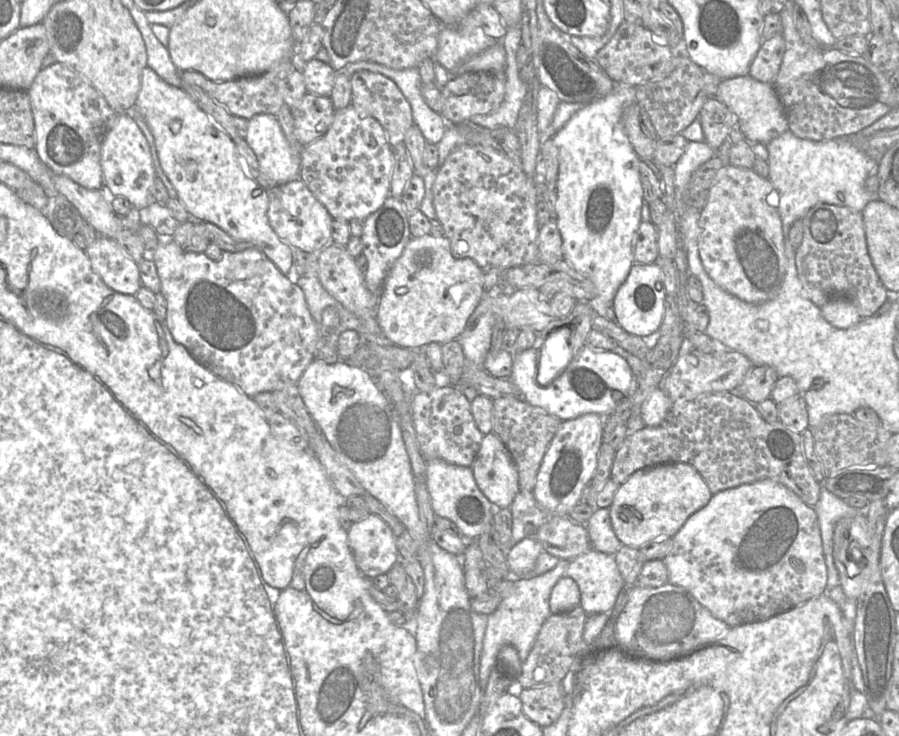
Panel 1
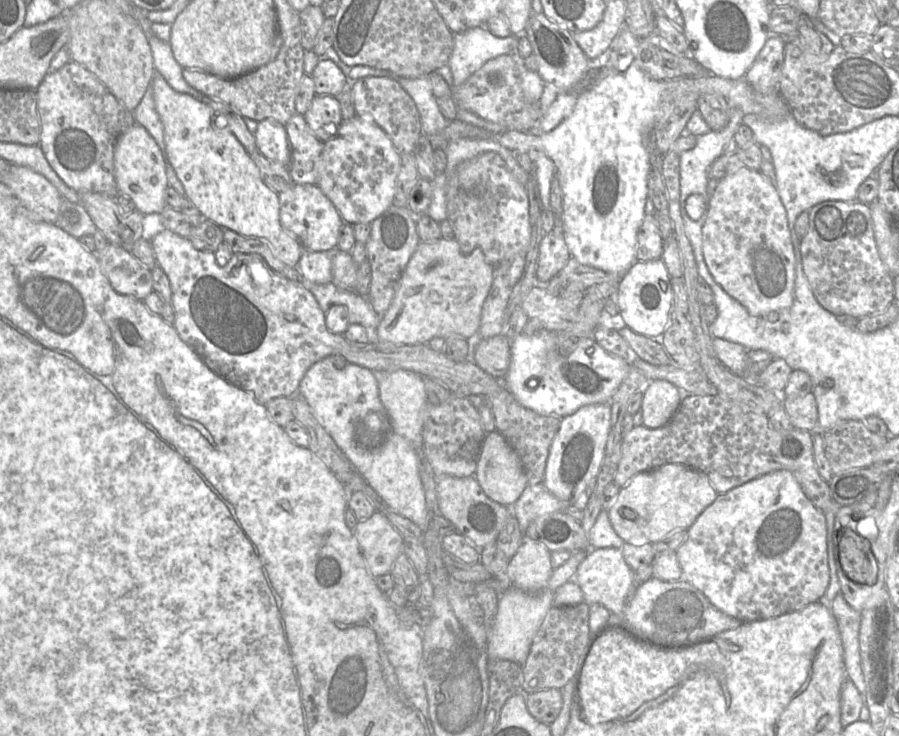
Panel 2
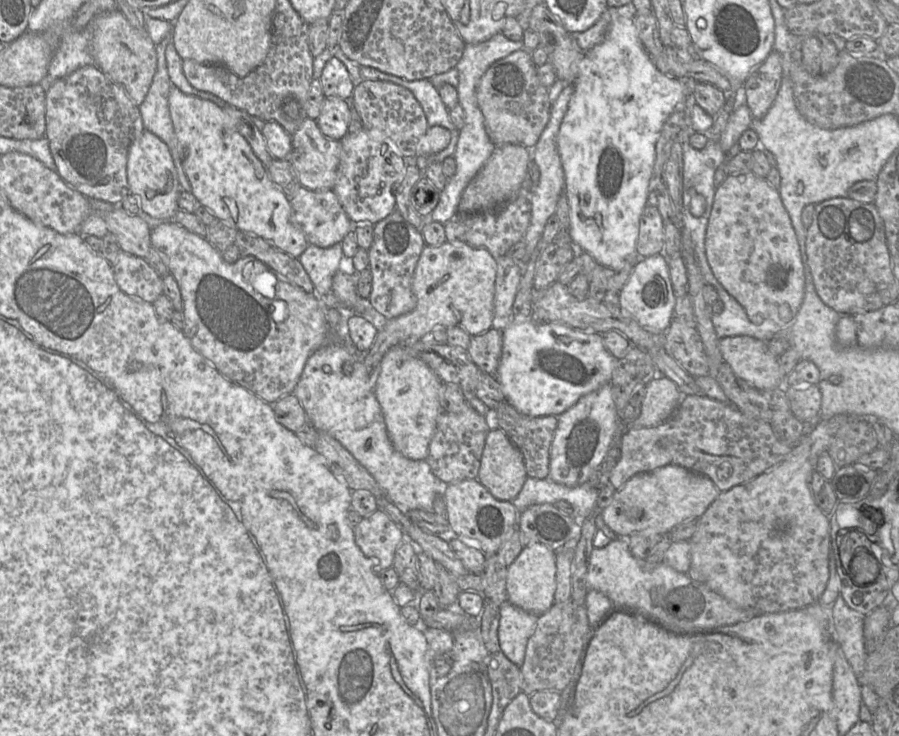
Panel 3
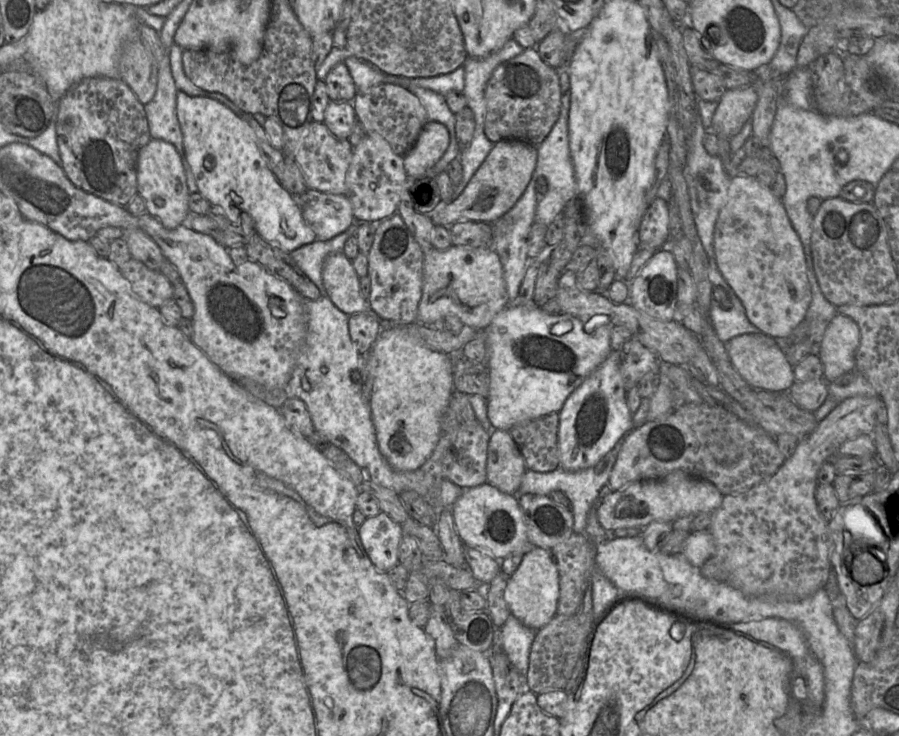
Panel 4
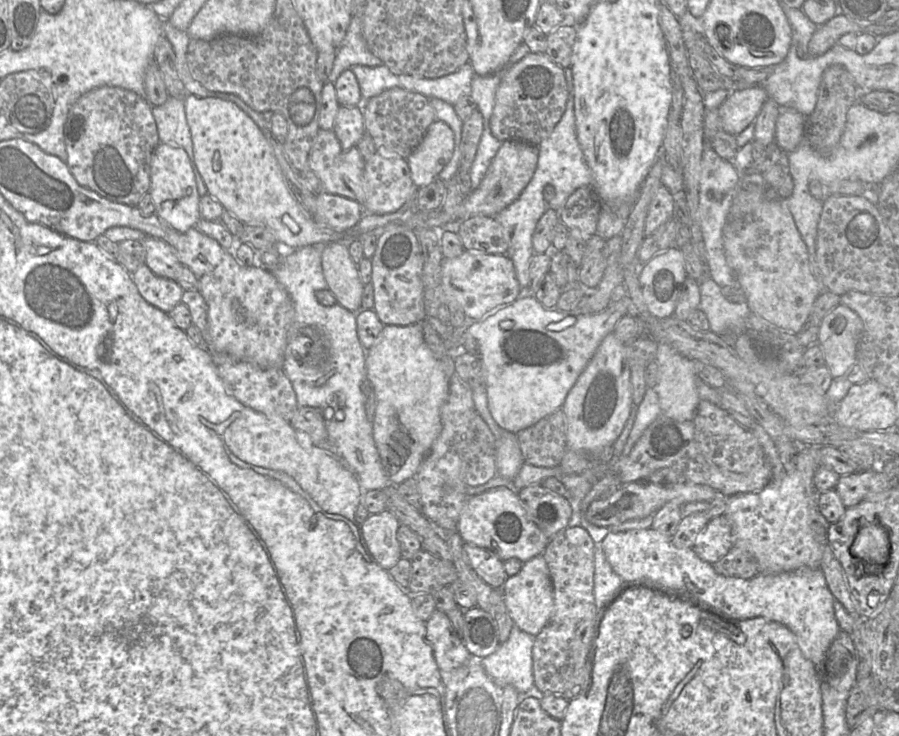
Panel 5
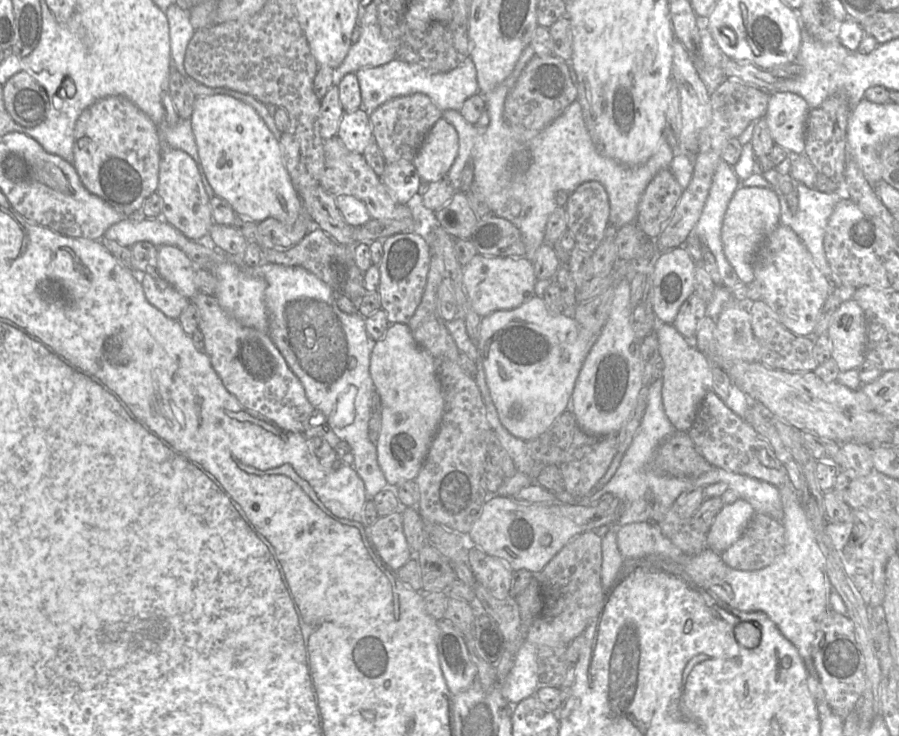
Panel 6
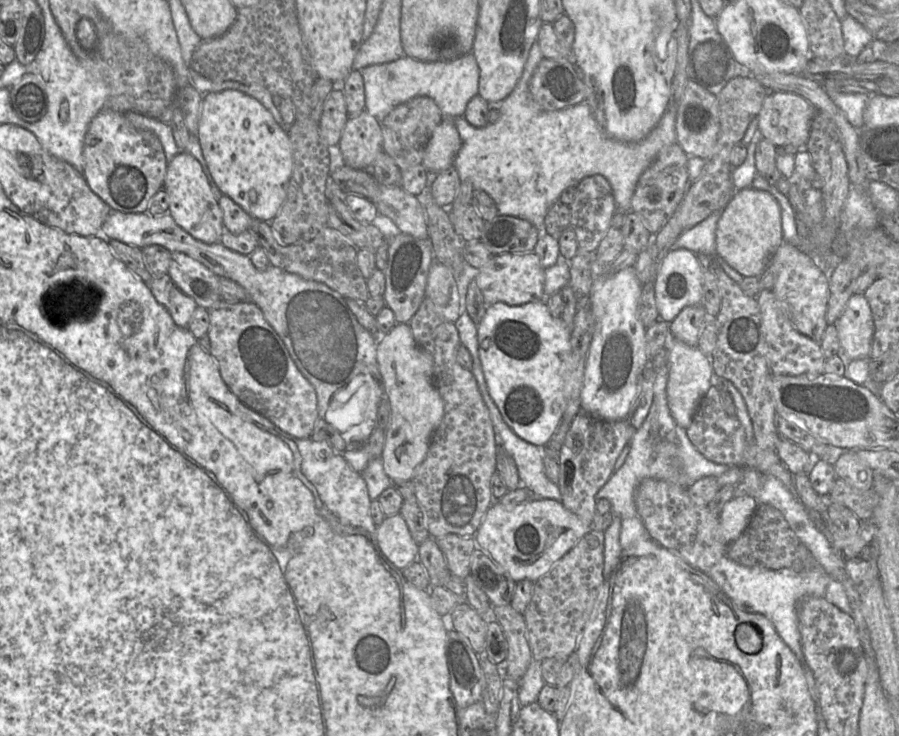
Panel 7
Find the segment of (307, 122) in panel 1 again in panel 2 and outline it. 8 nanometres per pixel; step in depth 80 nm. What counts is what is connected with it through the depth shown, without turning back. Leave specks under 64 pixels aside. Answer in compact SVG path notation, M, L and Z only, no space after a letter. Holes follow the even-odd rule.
M316 95L303 117L312 134L322 142L334 137L343 122L335 96Z

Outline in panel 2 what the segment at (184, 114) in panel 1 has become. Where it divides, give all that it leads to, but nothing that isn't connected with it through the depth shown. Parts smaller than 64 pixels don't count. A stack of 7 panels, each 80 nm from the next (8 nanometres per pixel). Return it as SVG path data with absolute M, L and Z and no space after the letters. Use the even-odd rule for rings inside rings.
M154 72L151 87L165 135L165 159L181 181L185 196L201 214L222 228L264 240L273 254L297 267L304 249L280 224L278 194L261 179L250 154L231 133L223 115L190 94L175 91L161 74Z

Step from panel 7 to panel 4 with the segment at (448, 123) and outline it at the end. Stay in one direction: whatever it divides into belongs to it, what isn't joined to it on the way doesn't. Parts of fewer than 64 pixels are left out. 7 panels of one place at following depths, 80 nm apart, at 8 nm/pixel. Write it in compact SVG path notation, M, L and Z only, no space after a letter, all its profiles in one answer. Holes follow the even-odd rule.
M429 121L416 144L404 155L404 167L409 177L421 179L443 156L450 143L448 129L440 122Z

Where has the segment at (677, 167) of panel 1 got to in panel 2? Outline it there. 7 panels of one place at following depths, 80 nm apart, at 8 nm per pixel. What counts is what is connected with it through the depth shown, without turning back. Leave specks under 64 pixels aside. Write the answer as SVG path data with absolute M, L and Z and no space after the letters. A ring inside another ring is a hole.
M731 108L727 125L718 131L710 130L708 133L697 137L696 146L680 154L680 207L681 215L689 215L692 219L700 218L705 208L709 209L709 196L707 186L709 182L708 170L720 156L734 135L743 124L745 114L739 108Z

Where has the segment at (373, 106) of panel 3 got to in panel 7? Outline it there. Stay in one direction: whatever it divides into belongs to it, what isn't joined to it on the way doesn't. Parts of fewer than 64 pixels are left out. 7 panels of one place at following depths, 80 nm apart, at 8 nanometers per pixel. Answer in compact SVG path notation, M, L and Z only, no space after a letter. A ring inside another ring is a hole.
M417 96L396 106L380 121L383 150L401 170L407 170L422 163L425 146L434 129L444 115L429 97Z

